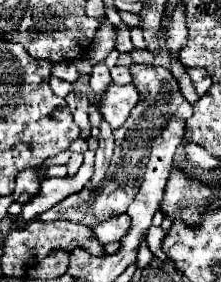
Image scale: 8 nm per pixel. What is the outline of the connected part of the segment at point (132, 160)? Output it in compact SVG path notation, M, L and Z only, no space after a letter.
M132 63L130 65L130 73L132 73L132 83L136 85L138 93L140 93L140 101L138 105L130 111L130 117L126 119L126 123L118 129L114 129L114 139L116 139L116 149L110 161L110 169L104 177L104 181L100 183L98 189L92 189L90 185L86 185L80 193L68 195L64 201L60 201L56 207L52 207L50 211L42 213L38 219L68 219L74 223L84 223L88 227L94 227L102 221L108 221L114 215L126 213L128 205L132 203L134 195L138 193L140 185L142 185L142 177L144 177L144 169L146 169L146 161L152 149L154 139L158 137L158 133L162 133L162 129L172 121L172 119L180 119L186 121L192 115L192 103L188 103L178 87L178 81L174 77L170 77L168 81L164 81L156 69L162 67L154 67L154 65L138 65Z

